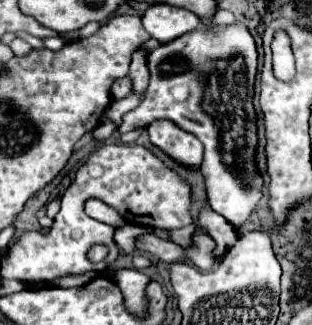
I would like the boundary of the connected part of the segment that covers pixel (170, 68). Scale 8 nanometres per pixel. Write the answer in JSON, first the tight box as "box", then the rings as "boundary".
{"box":[119,24,263,226],"boundary":[[[243,24],[233,26],[215,26],[215,28],[197,28],[195,32],[183,34],[179,40],[171,44],[161,44],[159,48],[147,54],[149,66],[149,88],[145,92],[143,102],[123,116],[123,124],[119,128],[137,130],[147,128],[155,120],[171,120],[175,126],[185,132],[195,134],[203,142],[204,153],[200,171],[205,179],[207,198],[215,212],[219,212],[233,226],[243,226],[259,204],[263,192],[259,184],[253,180],[261,180],[261,174],[255,166],[255,148],[257,148],[257,114],[253,108],[255,94],[255,74],[257,74],[257,50],[253,36],[247,32]]]}

